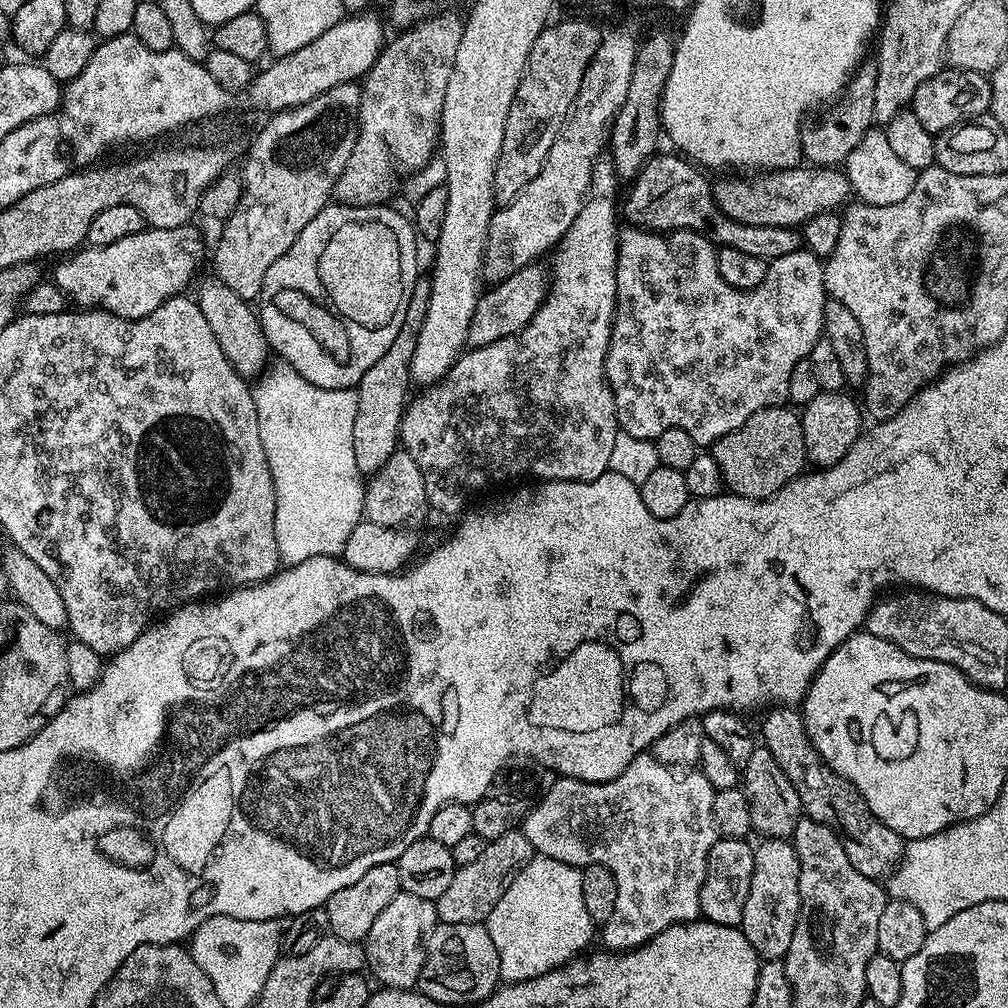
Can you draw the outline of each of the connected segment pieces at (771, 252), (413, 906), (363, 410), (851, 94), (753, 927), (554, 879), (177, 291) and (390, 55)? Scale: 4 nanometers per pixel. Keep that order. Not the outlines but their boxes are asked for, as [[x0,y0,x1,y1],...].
[[622,154,802,261],[364,890,438,989],[354,279,430,477],[798,63,876,168],[739,839,800,960],[486,855,594,984],[54,226,204,320],[335,11,464,206]]

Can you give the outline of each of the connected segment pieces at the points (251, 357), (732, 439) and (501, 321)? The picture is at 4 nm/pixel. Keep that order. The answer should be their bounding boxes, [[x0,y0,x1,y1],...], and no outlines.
[[194,274,270,377],[711,406,805,500],[468,262,550,348]]

